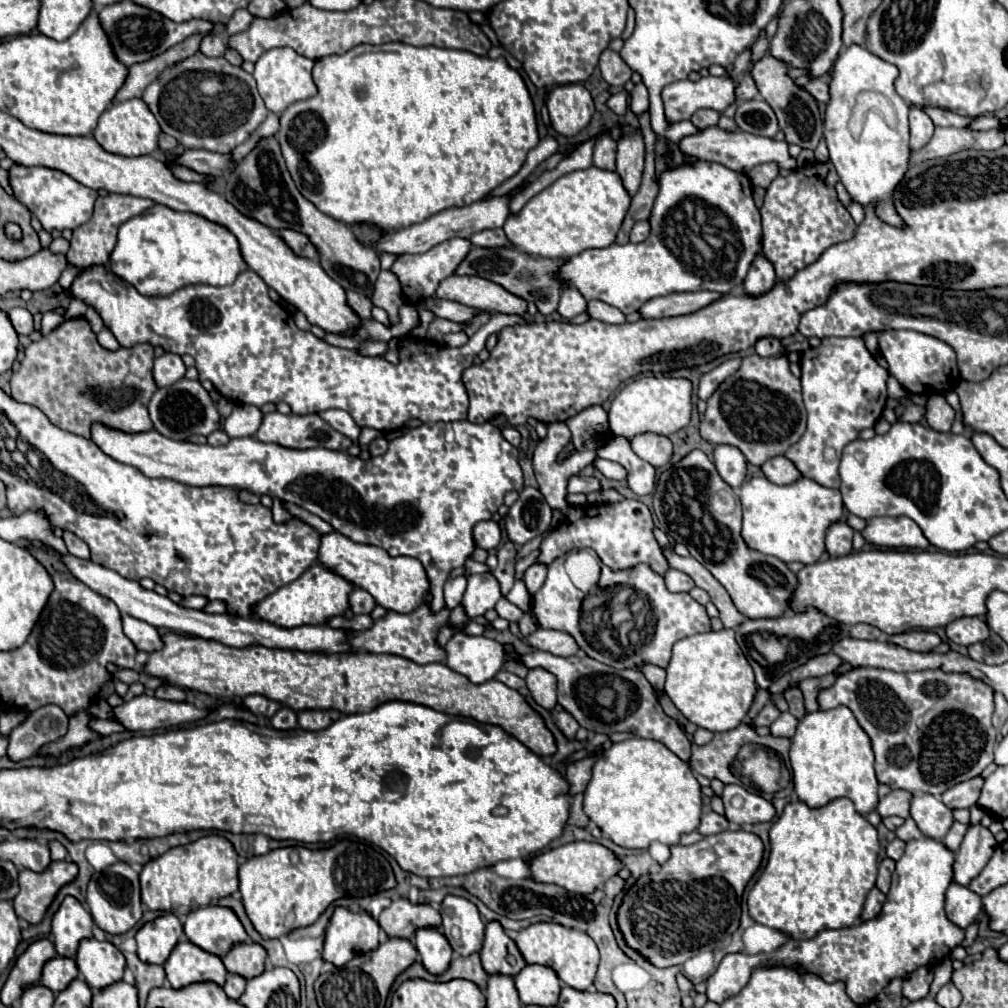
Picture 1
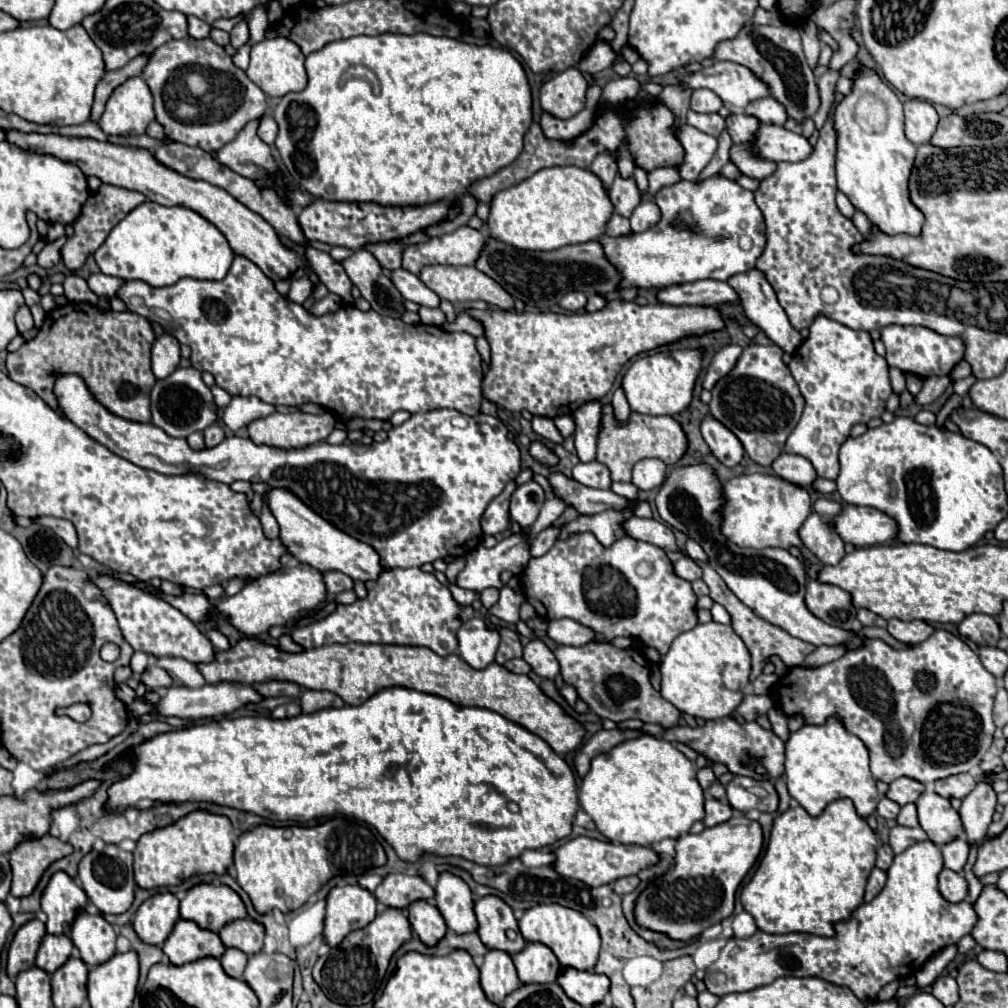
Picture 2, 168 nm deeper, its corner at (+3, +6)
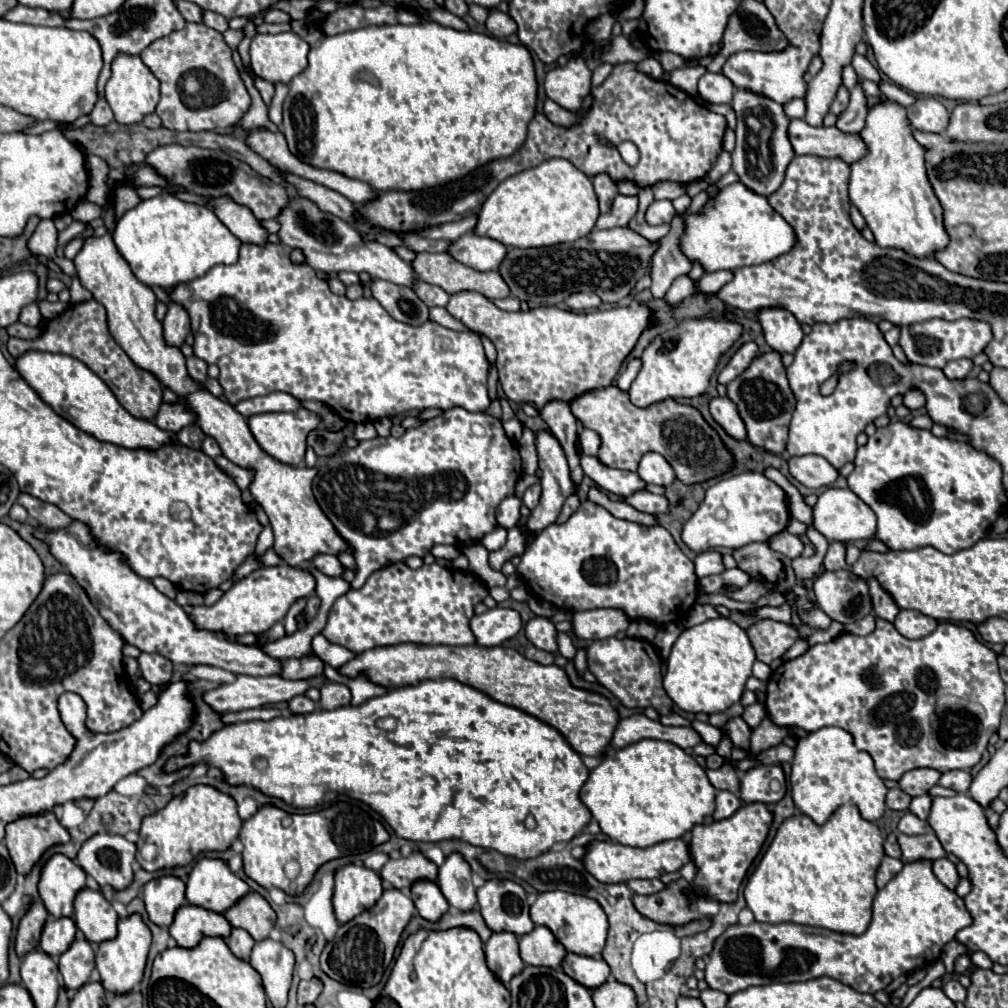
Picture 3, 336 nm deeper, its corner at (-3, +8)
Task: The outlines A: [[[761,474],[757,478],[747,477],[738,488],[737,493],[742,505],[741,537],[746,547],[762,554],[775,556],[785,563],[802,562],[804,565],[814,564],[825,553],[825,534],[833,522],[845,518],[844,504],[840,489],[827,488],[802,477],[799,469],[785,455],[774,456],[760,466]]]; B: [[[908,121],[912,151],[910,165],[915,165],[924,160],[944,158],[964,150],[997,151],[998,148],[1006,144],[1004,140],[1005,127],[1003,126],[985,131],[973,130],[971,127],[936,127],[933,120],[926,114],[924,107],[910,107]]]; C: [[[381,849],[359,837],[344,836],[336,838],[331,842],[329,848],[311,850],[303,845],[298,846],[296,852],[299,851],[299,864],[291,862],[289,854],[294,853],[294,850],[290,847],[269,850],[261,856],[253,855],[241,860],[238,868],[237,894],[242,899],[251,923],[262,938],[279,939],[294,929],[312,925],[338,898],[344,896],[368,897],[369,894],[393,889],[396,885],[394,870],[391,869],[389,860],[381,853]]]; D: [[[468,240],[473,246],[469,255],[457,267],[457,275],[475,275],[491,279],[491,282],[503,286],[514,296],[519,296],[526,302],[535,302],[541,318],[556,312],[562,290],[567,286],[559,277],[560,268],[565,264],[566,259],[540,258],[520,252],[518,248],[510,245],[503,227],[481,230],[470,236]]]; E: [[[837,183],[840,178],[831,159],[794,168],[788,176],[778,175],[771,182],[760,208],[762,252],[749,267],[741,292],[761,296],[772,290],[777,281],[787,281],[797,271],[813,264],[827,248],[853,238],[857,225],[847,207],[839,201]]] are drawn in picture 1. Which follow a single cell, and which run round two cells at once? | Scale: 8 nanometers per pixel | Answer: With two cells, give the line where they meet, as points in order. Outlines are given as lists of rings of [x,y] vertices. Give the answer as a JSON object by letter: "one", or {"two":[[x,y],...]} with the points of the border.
{"A":{"two":[[761,474],[777,484],[791,483],[802,477]]},"B":{"two":[[935,126],[929,141],[919,149],[912,151]]},"C":"one","D":{"two":[[509,245],[491,246],[473,246]]},"E":{"two":[[762,252],[772,265],[778,280]]}}

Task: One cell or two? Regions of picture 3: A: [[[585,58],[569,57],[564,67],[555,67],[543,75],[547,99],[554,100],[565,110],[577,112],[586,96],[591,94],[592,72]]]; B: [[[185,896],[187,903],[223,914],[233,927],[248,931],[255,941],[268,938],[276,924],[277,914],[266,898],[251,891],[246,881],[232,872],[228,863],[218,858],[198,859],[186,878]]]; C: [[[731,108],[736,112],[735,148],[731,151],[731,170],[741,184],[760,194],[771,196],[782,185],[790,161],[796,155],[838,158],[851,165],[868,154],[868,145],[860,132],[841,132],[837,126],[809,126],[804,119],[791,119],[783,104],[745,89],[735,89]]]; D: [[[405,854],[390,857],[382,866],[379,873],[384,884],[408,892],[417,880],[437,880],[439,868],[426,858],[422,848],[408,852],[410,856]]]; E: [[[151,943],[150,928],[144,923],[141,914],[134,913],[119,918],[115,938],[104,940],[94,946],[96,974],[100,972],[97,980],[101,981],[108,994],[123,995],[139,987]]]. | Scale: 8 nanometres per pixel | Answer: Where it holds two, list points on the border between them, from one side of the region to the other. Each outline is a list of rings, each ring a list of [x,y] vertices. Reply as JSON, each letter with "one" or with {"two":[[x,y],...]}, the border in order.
{"A":"one","B":{"two":[[250,891],[247,891],[222,913]]},"C":{"two":[[791,119],[788,125],[788,138],[796,154]]},"D":"one","E":"one"}

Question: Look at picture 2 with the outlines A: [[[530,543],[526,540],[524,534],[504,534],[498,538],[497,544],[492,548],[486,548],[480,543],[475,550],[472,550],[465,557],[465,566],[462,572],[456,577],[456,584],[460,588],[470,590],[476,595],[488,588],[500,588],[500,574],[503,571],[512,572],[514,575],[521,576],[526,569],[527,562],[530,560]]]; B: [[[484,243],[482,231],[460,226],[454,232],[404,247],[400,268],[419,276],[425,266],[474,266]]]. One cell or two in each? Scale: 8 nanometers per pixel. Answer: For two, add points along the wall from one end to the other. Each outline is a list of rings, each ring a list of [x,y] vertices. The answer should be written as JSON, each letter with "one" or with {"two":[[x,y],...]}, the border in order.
{"A":"one","B":"one"}

